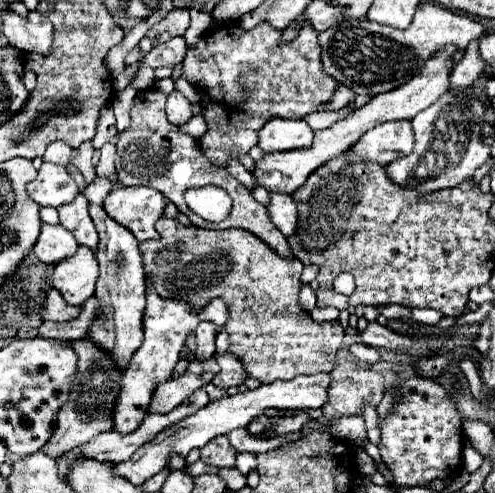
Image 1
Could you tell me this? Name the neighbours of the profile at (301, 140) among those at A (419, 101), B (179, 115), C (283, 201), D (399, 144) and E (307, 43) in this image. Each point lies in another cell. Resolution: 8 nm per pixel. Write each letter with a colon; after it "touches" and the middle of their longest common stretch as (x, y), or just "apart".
A: touches (294, 150)
B: apart
C: apart
D: apart
E: touches (275, 118)

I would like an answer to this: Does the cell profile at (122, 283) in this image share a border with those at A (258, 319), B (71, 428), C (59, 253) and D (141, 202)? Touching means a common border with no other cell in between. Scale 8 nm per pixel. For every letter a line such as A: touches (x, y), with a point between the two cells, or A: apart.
A: touches (142, 259)
B: touches (107, 351)
C: apart
D: touches (115, 219)

